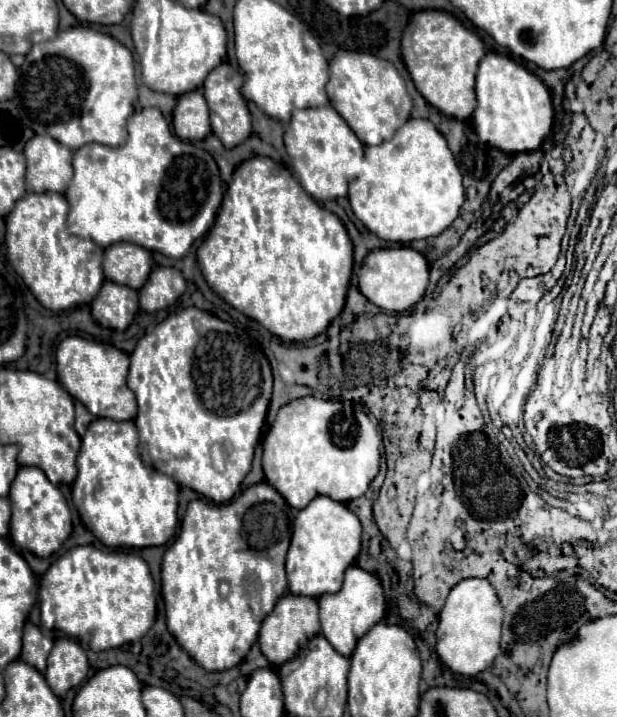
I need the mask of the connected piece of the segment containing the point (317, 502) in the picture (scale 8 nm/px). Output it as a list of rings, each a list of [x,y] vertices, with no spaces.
[[[326,495],[314,497],[294,519],[292,541],[286,559],[286,575],[290,593],[320,597],[322,593],[336,593],[342,587],[344,571],[356,561],[360,553],[360,521],[346,503],[334,501]]]

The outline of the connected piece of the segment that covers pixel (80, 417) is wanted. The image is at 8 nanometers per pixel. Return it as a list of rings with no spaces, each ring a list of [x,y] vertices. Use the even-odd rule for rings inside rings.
[[[76,401],[74,405],[76,405],[76,431],[78,431],[78,435],[82,437],[84,431],[86,431],[86,427],[88,427],[88,423],[90,423],[94,417],[92,417],[92,413],[90,413],[80,401]]]

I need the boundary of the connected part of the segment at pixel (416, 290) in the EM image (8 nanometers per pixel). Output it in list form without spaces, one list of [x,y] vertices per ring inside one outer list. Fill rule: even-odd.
[[[394,247],[394,249],[376,249],[366,255],[358,271],[360,291],[368,301],[386,309],[386,311],[406,311],[418,303],[428,287],[428,261],[422,253],[412,247]]]

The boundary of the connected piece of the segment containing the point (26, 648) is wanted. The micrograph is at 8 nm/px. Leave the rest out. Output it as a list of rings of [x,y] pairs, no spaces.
[[[26,623],[24,625],[24,637],[22,637],[22,653],[20,659],[36,667],[40,673],[44,673],[48,653],[52,649],[52,639],[48,639],[40,627]]]

